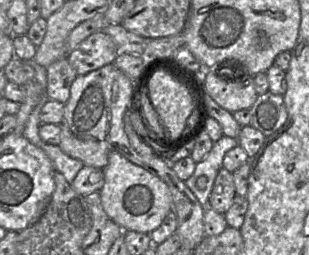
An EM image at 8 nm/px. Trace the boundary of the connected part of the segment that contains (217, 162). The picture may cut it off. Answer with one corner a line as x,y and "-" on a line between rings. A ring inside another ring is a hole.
222,135
220,139
213,143
206,157
196,163
193,174
184,181
204,208
208,206
208,199
213,188
214,180
219,170
223,167
224,155
237,145
237,138
-
200,176
205,176
207,179
204,189
199,189
196,185
196,181

